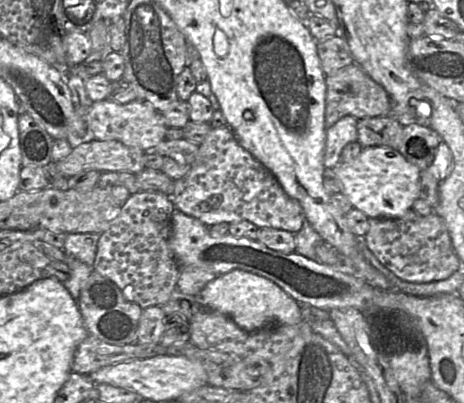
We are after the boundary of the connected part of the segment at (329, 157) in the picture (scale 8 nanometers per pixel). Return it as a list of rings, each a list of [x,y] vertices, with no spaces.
[[[352,115],[341,117],[326,131],[326,145],[324,153],[324,165],[334,169],[340,161],[340,155],[344,147],[357,140],[358,118]]]

